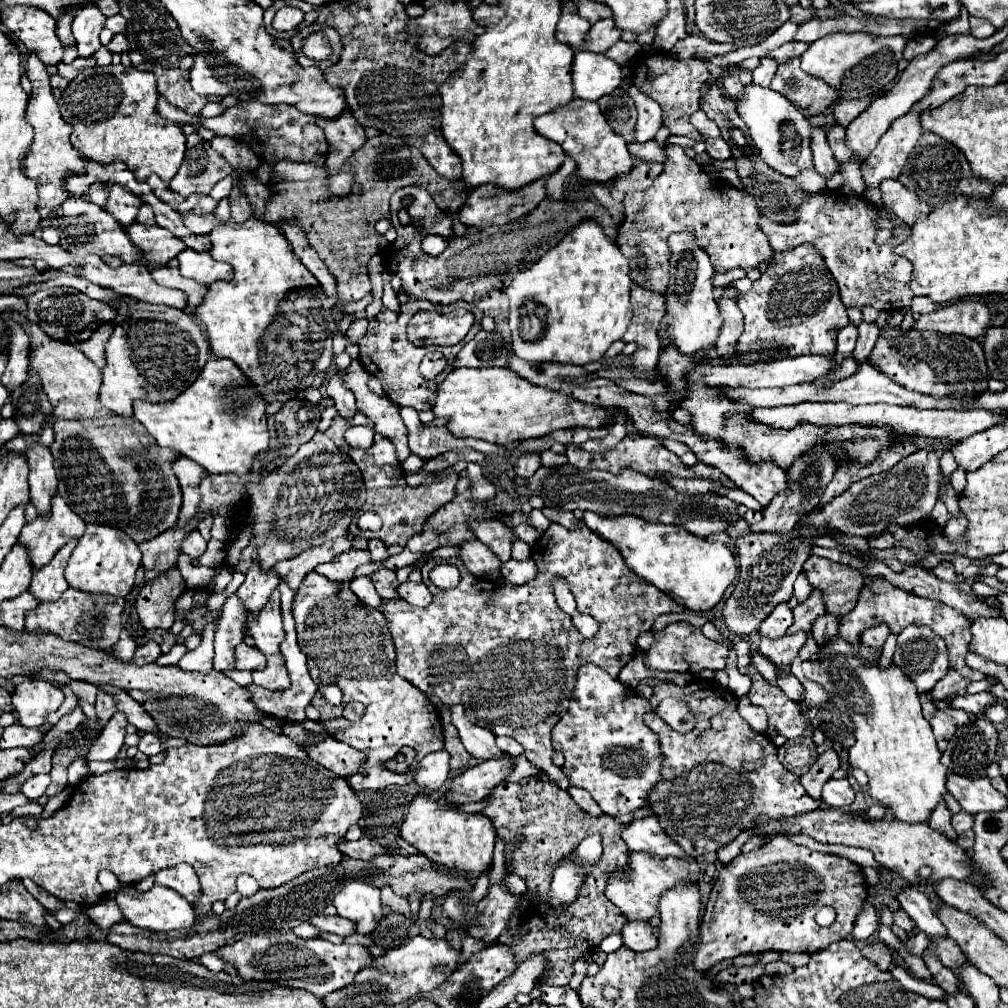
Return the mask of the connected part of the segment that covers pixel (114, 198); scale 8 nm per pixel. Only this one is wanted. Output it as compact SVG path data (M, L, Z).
M116 185L116 189L108 189L108 205L106 211L120 223L120 225L130 225L140 209L142 201L140 197L136 197L134 193L128 193L126 189L120 189L120 185Z

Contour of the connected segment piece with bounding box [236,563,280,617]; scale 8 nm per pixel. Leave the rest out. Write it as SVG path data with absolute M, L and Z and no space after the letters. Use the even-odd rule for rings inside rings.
M254 563L246 573L244 583L236 591L238 599L244 605L244 611L252 617L258 617L258 613L264 609L264 605L268 603L268 597L278 587L278 583L280 579L276 577L276 573L260 571L260 567Z

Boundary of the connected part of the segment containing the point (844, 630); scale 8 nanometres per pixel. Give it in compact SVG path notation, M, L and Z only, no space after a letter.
M866 577L864 587L860 589L856 607L846 617L840 619L840 637L844 641L852 643L854 649L856 649L856 645L860 645L862 633L866 629L882 625L882 623L888 625L890 633L894 633L894 635L898 635L908 625L926 625L926 627L930 627L938 637L942 637L946 641L946 647L948 647L948 653L950 653L950 667L952 669L956 669L962 677L966 677L970 681L980 681L980 679L986 677L982 671L970 669L966 665L966 661L964 661L964 657L968 653L968 643L970 643L970 637L972 637L972 633L970 633L972 619L968 619L958 609L952 609L952 607L948 607L948 605L944 605L940 601L908 593L908 591L892 585L884 577Z

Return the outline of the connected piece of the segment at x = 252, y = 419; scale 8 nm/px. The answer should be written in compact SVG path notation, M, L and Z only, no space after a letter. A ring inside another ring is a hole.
M210 359L202 369L200 377L176 399L164 403L134 401L134 417L148 429L148 433L162 445L178 451L180 455L198 461L210 473L250 473L252 461L258 451L268 447L268 425L266 425L266 401L260 399L248 377L230 359Z

